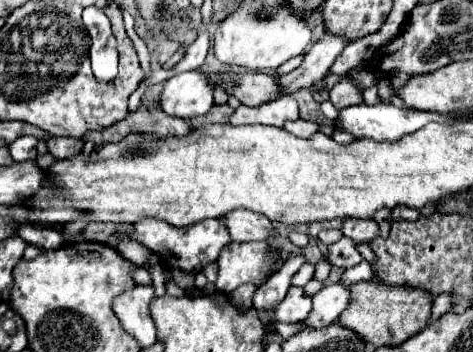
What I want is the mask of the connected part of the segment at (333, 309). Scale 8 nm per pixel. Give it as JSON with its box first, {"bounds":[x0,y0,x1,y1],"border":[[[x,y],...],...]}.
{"bounds":[305,282,351,328],"border":[[[335,282],[325,286],[321,292],[313,296],[313,310],[305,318],[307,326],[311,328],[325,328],[333,324],[341,312],[349,306],[351,300],[351,288],[343,282]]]}

